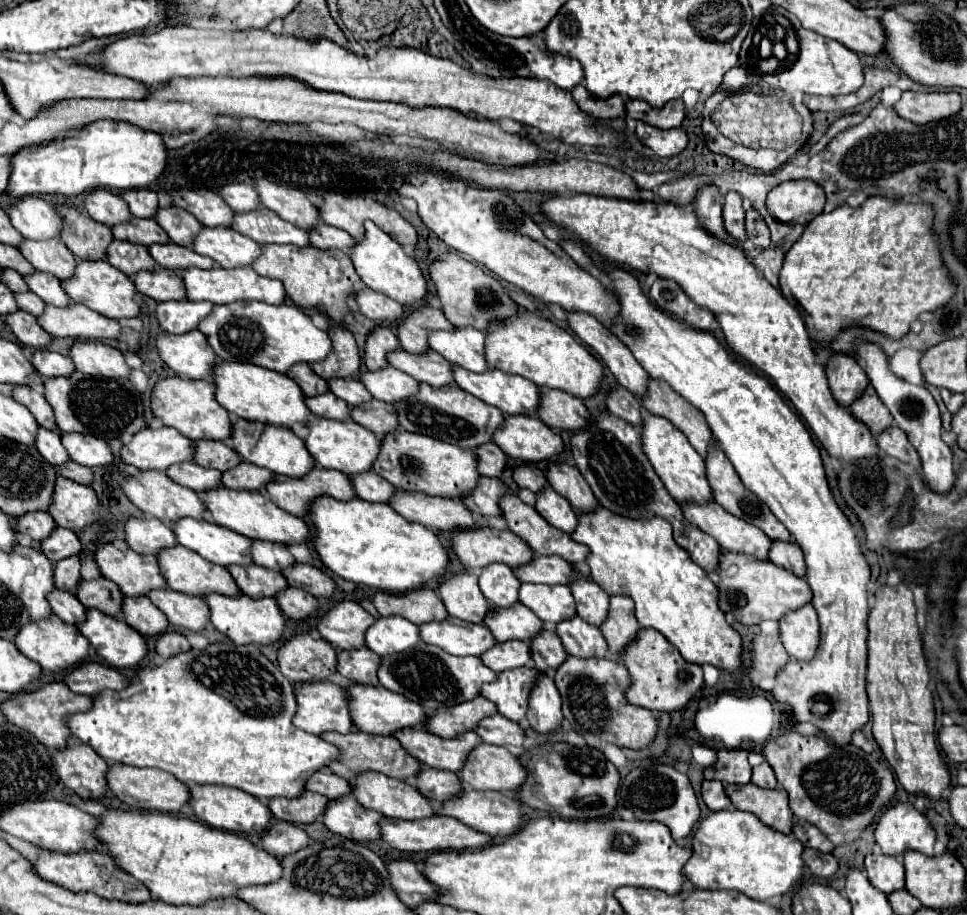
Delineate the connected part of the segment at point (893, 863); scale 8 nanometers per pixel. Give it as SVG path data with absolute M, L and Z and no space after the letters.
M869 854L865 858L865 870L869 882L887 896L895 890L905 888L905 868L897 858L883 854Z

